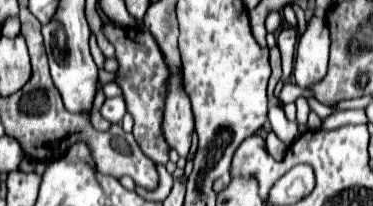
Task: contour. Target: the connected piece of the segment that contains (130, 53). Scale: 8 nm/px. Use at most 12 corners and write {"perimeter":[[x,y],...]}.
{"perimeter":[[105,23],[133,135],[167,163],[163,113],[171,69],[145,29]]}

